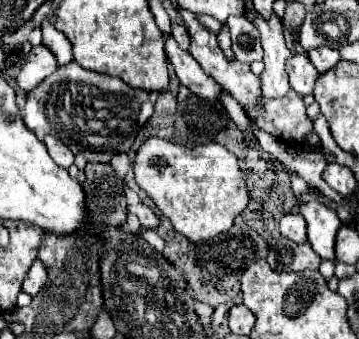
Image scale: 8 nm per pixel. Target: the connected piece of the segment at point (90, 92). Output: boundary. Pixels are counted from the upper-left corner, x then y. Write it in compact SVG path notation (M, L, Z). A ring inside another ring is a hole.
M74 60L58 66L52 76L42 80L28 92L24 108L24 124L40 136L58 136L74 154L82 154L88 162L110 162L114 154L128 152L138 130L152 116L150 94L140 88L124 84L120 78L86 70ZM98 120L104 128L90 128L90 122Z

